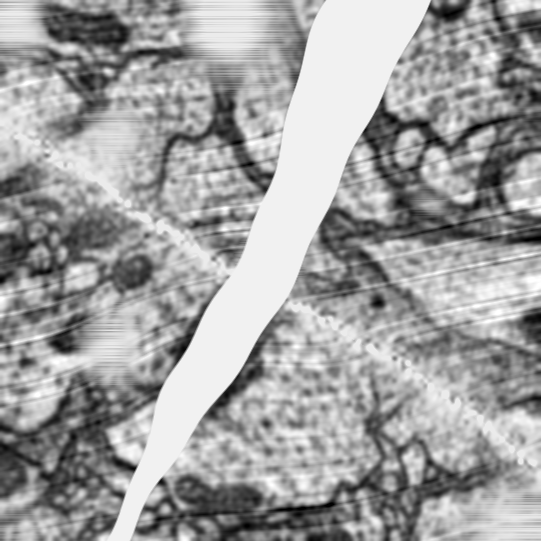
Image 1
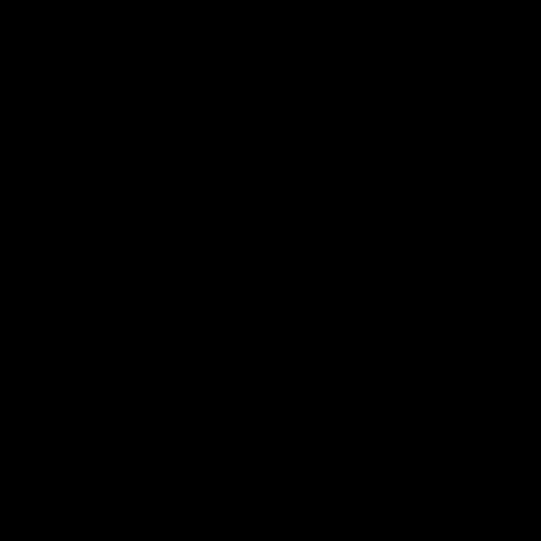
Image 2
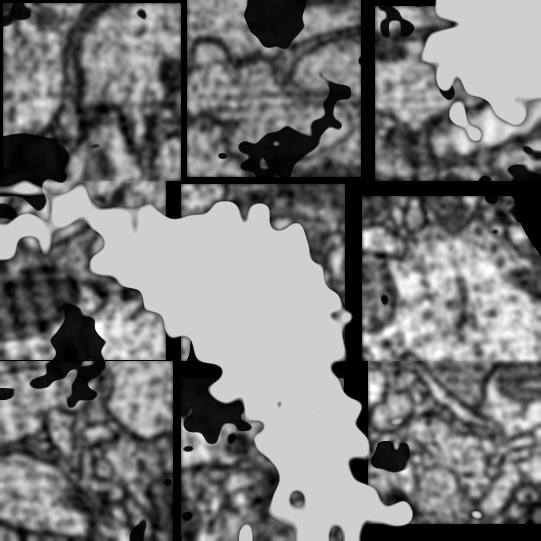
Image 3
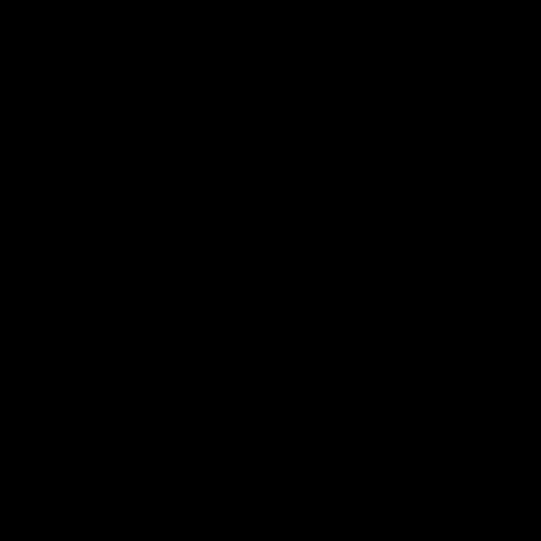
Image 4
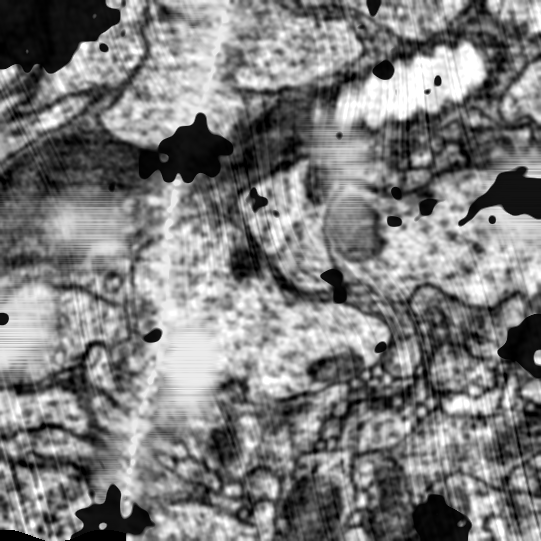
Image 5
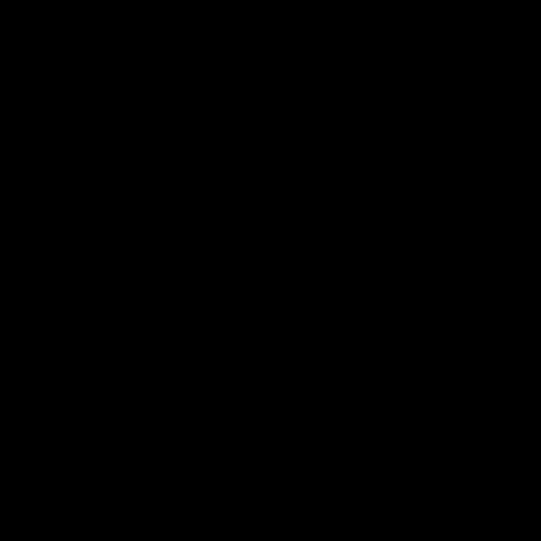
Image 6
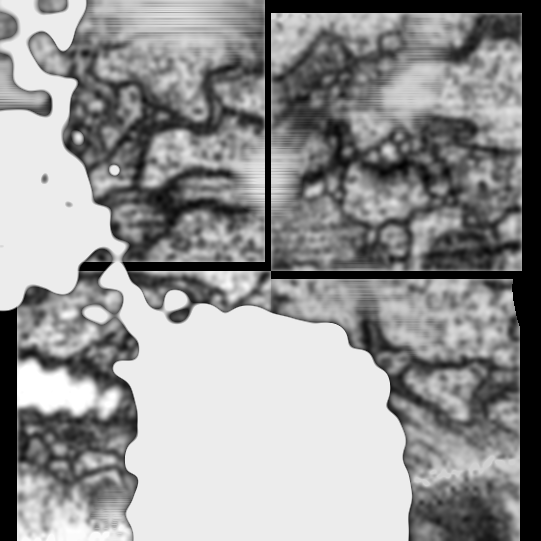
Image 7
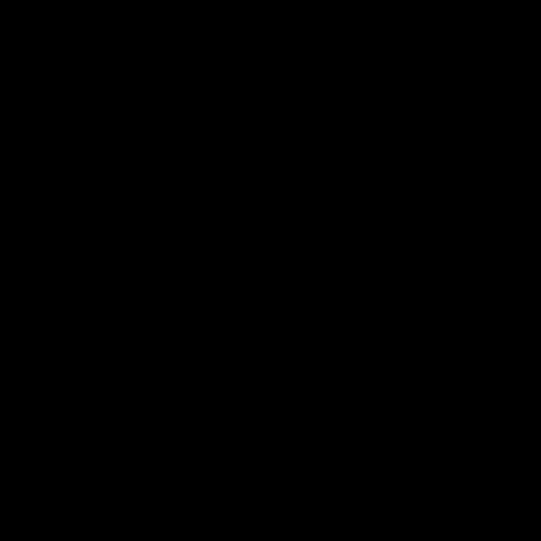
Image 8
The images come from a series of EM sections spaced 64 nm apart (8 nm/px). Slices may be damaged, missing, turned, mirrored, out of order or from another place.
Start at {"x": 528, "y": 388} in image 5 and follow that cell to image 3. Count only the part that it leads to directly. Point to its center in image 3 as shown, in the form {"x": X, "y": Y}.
{"x": 539, "y": 469}

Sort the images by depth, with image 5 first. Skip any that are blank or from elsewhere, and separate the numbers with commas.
5, 7, 3, 1

